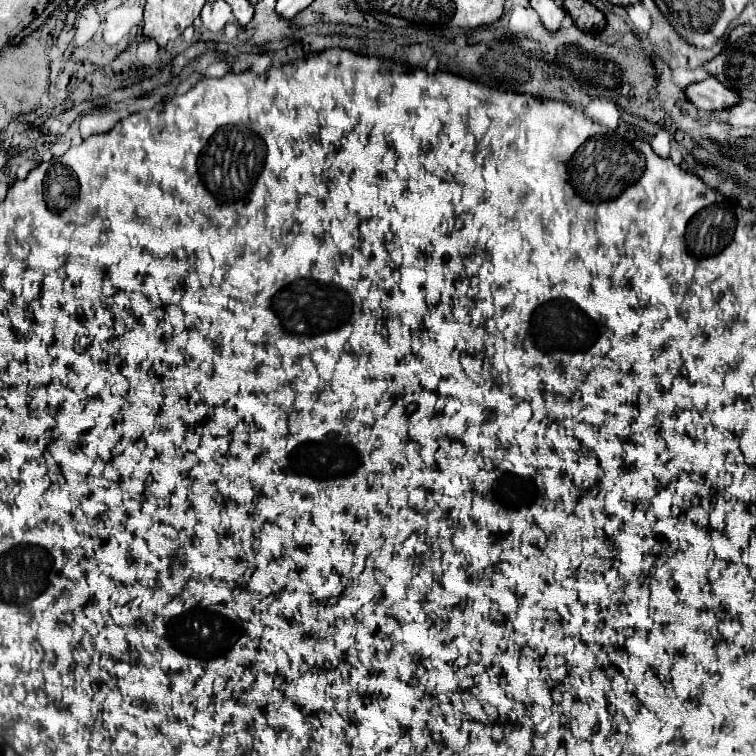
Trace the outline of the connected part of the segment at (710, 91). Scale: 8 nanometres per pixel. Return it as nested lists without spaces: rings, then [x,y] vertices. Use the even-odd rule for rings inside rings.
[[[707,78],[703,82],[695,82],[695,84],[687,86],[685,94],[697,108],[703,108],[709,112],[727,110],[727,108],[733,108],[741,102],[741,96],[735,90],[725,88],[715,78]]]

